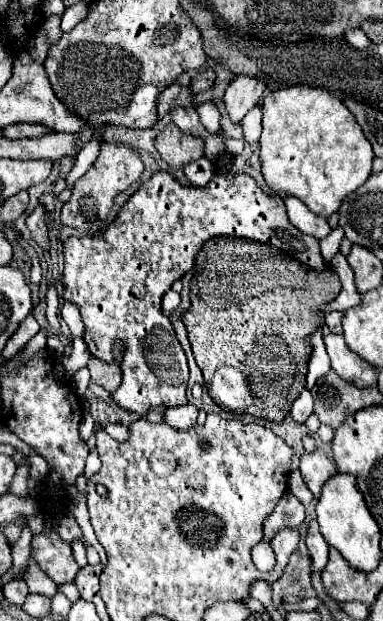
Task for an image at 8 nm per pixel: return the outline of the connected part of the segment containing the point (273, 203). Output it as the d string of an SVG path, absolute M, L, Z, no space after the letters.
M217 168L211 182L203 188L183 186L169 172L155 172L117 212L115 220L105 228L105 232L97 236L69 236L63 242L65 254L65 272L63 298L77 304L81 310L81 318L85 324L85 342L93 356L103 362L111 362L111 344L121 340L125 344L125 360L123 360L123 382L111 394L117 406L127 412L147 416L147 412L155 406L181 406L187 402L187 358L175 336L171 320L161 310L161 298L171 288L175 280L179 280L187 270L193 268L195 256L201 246L213 236L237 236L271 244L309 268L321 270L327 266L319 252L319 240L303 234L287 220L285 204L281 196L269 196L257 186L257 182L249 174L235 174L235 180L227 176L225 170Z

